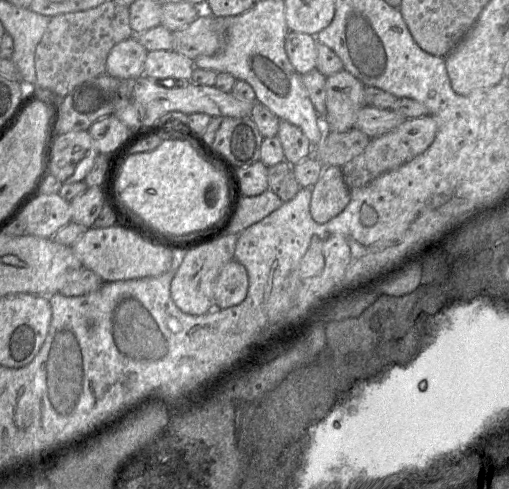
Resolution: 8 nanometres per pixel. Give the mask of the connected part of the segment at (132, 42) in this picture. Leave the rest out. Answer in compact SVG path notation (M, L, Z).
M135 35L119 42L108 54L106 74L118 80L136 79L143 76L147 53L148 51Z

